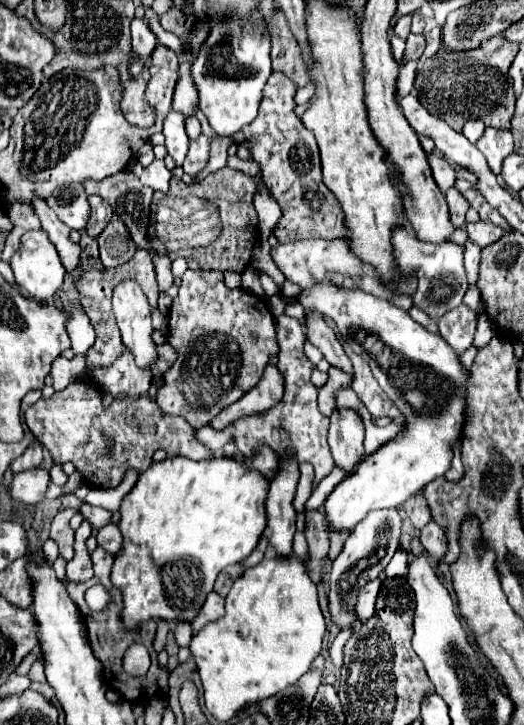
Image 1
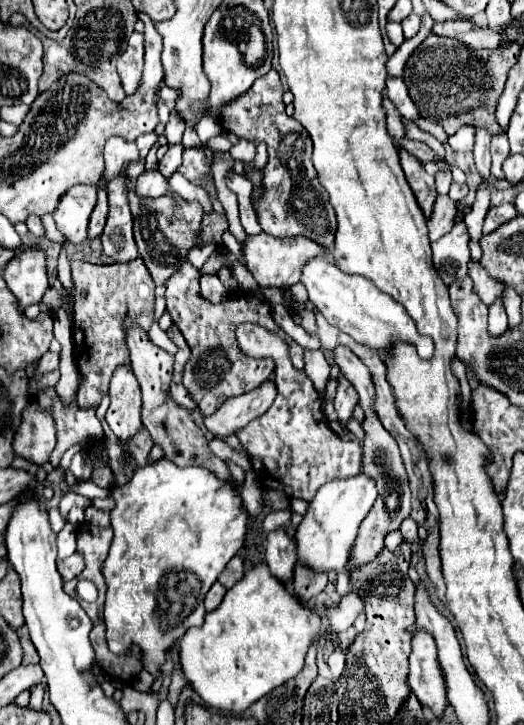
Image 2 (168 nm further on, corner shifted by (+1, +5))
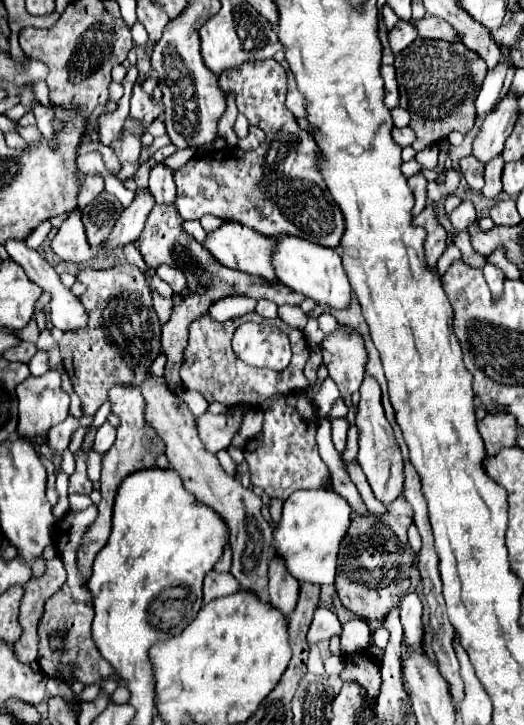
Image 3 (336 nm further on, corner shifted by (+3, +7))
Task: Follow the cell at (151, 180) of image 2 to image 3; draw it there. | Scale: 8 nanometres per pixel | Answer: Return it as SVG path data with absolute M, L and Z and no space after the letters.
M136 192L136 198L134 198L132 206L126 208L122 212L122 216L118 218L112 234L104 242L104 248L114 250L118 246L134 244L140 238L140 232L142 232L144 222L148 218L148 212L152 208L154 208L154 200L152 200L150 192Z

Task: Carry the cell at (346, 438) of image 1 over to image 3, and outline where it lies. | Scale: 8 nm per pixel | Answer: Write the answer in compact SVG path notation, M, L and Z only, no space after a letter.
M336 328L330 336L324 338L322 342L322 356L324 356L324 364L328 368L330 378L338 384L342 398L350 398L352 392L356 392L364 380L366 374L366 348L364 348L364 340L358 332L348 332L348 328Z

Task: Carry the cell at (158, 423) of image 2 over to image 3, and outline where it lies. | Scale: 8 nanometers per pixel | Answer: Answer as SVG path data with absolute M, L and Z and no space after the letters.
M148 374L140 390L146 400L146 420L164 440L170 468L180 474L184 488L192 492L198 500L202 500L202 504L208 504L216 514L220 514L220 518L228 526L228 544L232 548L230 574L240 582L242 590L264 598L268 586L268 564L272 560L272 526L260 514L262 500L252 490L248 492L234 476L228 476L222 470L218 458L204 448L198 438L192 412L184 402L180 408L180 400L168 392L168 384L164 378Z

